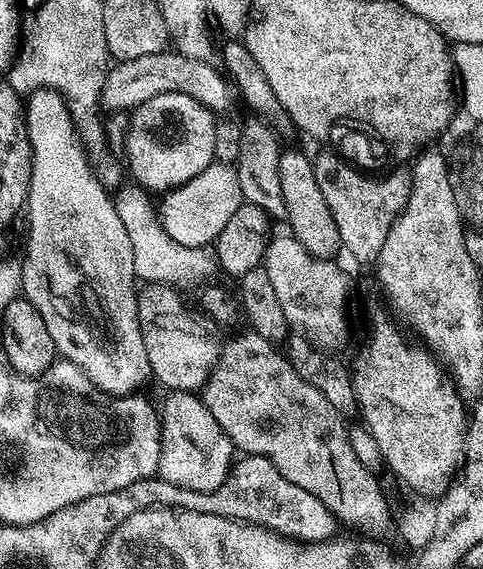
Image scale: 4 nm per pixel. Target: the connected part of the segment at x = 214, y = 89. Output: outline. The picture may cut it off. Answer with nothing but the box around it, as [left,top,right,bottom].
[101,48,236,116]

